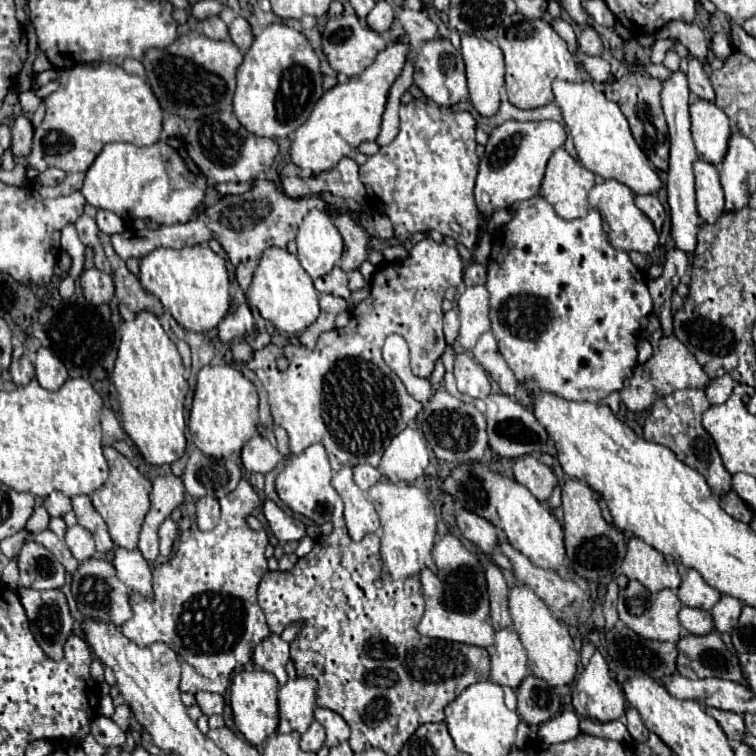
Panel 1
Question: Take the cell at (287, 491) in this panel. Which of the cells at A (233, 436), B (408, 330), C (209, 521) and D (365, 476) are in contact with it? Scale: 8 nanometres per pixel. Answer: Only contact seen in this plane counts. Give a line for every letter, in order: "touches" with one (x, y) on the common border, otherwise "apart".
A: apart
B: touches (325, 451)
C: apart
D: apart

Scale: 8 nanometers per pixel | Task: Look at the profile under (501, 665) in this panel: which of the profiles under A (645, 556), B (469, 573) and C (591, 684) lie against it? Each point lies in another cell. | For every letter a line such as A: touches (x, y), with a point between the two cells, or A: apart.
A: apart
B: touches (493, 640)
C: apart

